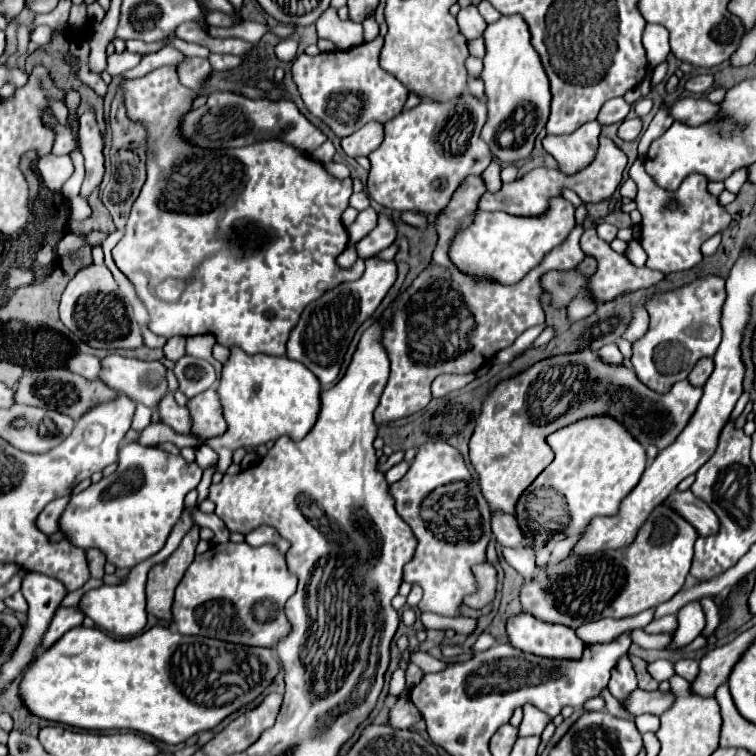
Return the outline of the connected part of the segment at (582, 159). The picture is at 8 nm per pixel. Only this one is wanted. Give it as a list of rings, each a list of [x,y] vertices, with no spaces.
[[[588,121],[580,129],[568,135],[546,135],[542,145],[556,159],[558,169],[566,175],[578,173],[592,163],[598,149],[600,123]]]

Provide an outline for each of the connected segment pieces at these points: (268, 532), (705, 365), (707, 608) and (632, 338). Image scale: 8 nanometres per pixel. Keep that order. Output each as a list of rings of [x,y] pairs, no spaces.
[[[258,527],[254,529],[252,533],[246,535],[246,543],[252,545],[252,547],[260,547],[260,545],[266,545],[266,543],[274,543],[282,553],[286,553],[290,549],[290,541],[286,541],[284,537],[280,537],[280,533],[276,533],[276,529],[272,527]]]
[[[704,357],[696,363],[692,373],[688,375],[688,383],[692,383],[694,387],[702,387],[708,381],[708,377],[712,375],[712,371],[714,371],[714,361],[710,357]]]
[[[700,597],[700,605],[704,607],[704,613],[706,613],[706,617],[708,617],[708,625],[706,625],[706,629],[704,629],[704,637],[708,637],[716,627],[718,627],[718,621],[720,621],[720,617],[718,617],[718,605],[716,605],[716,601],[714,601],[714,597]]]
[[[638,307],[634,311],[634,317],[632,317],[630,327],[624,333],[624,339],[630,341],[630,343],[636,343],[646,331],[648,331],[648,313],[646,313],[644,307]]]

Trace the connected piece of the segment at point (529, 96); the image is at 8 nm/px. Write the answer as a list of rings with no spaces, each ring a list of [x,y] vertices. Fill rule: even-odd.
[[[500,17],[496,23],[490,23],[484,31],[486,41],[486,57],[482,69],[482,81],[488,97],[488,119],[482,127],[482,139],[488,143],[492,155],[502,163],[516,163],[520,159],[528,159],[534,149],[536,135],[546,127],[550,113],[550,85],[540,63],[538,53],[530,45],[530,31],[522,17]],[[516,111],[522,111],[522,127],[524,131],[516,139],[516,145],[510,149],[502,149],[496,141],[496,131],[500,123],[508,121]]]

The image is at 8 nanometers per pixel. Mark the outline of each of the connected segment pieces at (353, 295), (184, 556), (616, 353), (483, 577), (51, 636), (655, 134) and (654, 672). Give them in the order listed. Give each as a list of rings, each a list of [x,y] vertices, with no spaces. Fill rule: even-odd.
[[[376,255],[366,259],[366,269],[360,279],[340,283],[316,301],[308,303],[302,311],[298,323],[290,331],[290,339],[286,343],[286,355],[290,359],[300,361],[306,365],[320,381],[322,387],[330,387],[342,367],[344,353],[348,349],[348,343],[352,341],[356,329],[376,311],[392,283],[396,281],[396,263],[394,261],[382,261]]]
[[[194,525],[182,539],[180,547],[164,563],[158,563],[148,571],[148,581],[146,581],[148,613],[156,615],[158,619],[172,621],[170,607],[174,601],[174,589],[180,583],[184,571],[194,561],[194,551],[198,541],[200,541],[200,527]]]
[[[612,343],[612,345],[604,345],[602,349],[598,349],[598,355],[604,363],[610,363],[610,365],[622,365],[624,357],[620,353],[620,349]]]
[[[480,563],[472,568],[476,579],[476,593],[464,597],[464,605],[474,607],[474,609],[482,609],[486,605],[492,603],[492,599],[496,596],[496,571],[490,563]]]
[[[74,605],[74,607],[58,607],[58,611],[56,611],[52,623],[50,623],[50,629],[44,635],[44,643],[42,643],[40,651],[54,645],[72,627],[82,625],[82,619],[84,619],[84,613],[82,613],[82,609],[78,605]]]
[[[665,103],[662,104],[655,117],[652,119],[645,133],[641,136],[638,144],[639,156],[646,156],[648,148],[652,141],[662,136],[672,125],[674,119],[669,117],[668,108]]]
[[[658,659],[654,663],[648,663],[648,673],[656,679],[656,681],[664,681],[664,679],[670,679],[674,675],[674,667],[670,661],[666,659]]]

